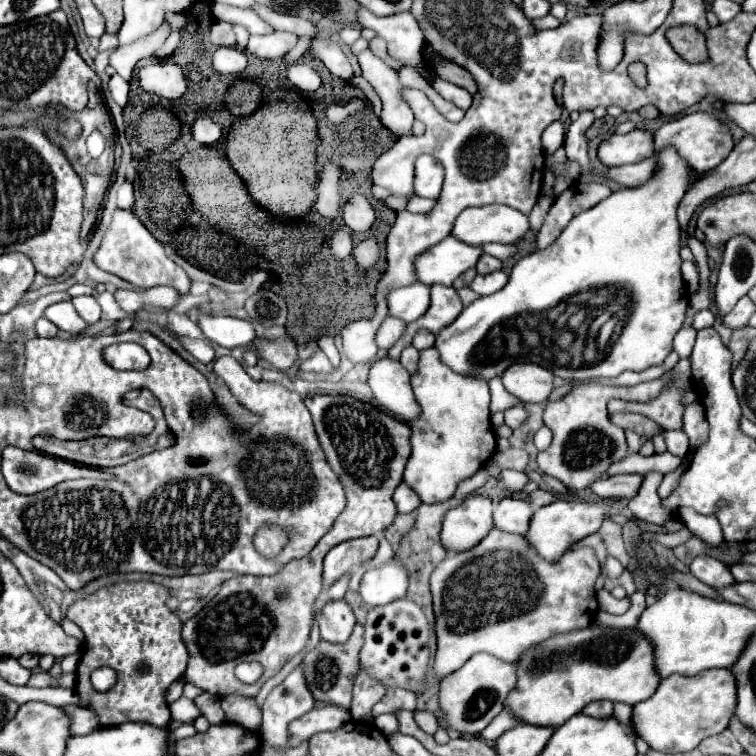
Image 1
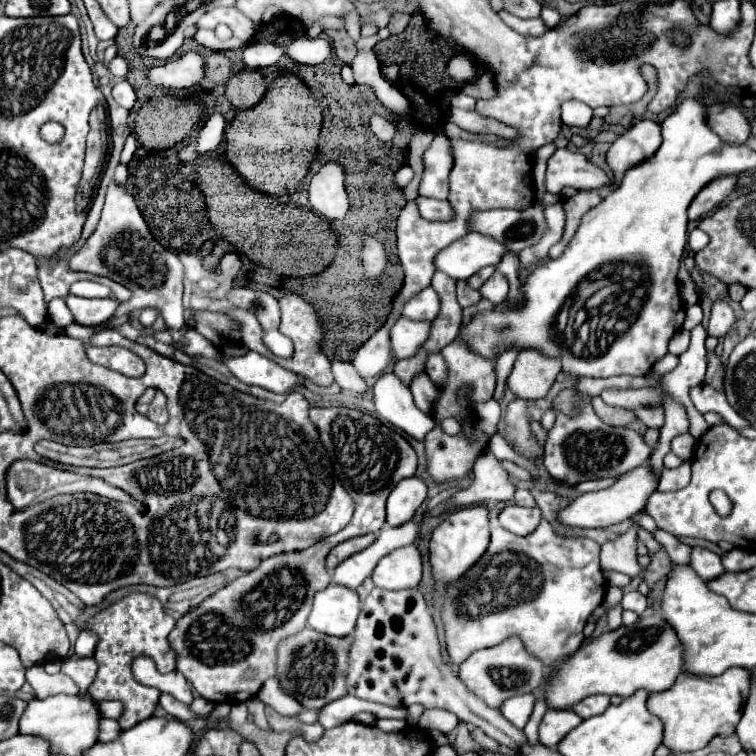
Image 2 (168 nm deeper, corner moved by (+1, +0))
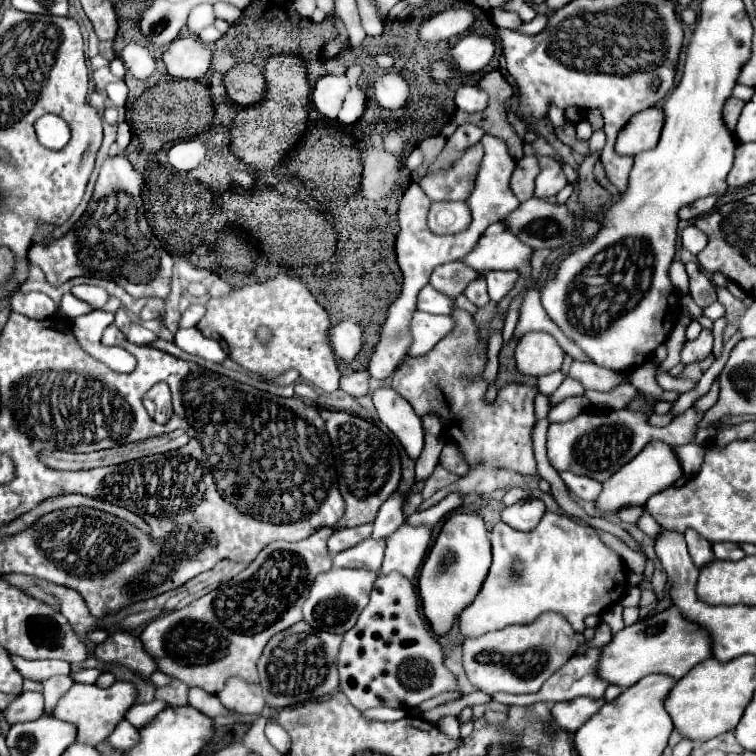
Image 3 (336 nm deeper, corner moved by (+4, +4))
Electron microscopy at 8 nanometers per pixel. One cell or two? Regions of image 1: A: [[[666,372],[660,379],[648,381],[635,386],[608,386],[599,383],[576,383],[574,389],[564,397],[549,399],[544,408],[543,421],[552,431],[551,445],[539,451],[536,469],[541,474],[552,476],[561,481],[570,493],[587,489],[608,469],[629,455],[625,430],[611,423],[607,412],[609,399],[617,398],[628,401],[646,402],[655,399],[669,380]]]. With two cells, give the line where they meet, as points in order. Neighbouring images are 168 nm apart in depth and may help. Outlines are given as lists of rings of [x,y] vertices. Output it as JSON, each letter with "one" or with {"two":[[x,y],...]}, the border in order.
{"A":"one"}

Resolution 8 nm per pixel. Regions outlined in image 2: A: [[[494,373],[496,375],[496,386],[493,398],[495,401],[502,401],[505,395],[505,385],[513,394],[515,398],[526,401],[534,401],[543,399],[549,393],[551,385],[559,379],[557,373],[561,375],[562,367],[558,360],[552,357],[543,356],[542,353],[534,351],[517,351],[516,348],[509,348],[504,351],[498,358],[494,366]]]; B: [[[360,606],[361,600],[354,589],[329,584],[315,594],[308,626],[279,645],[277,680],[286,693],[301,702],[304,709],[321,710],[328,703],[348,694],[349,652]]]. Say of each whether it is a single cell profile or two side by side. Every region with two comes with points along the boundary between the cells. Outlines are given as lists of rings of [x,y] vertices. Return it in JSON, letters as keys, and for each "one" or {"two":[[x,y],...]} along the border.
{"A":{"two":[[518,351],[505,381],[506,384]]},"B":{"two":[[308,626],[318,632],[332,636],[351,634]]}}

